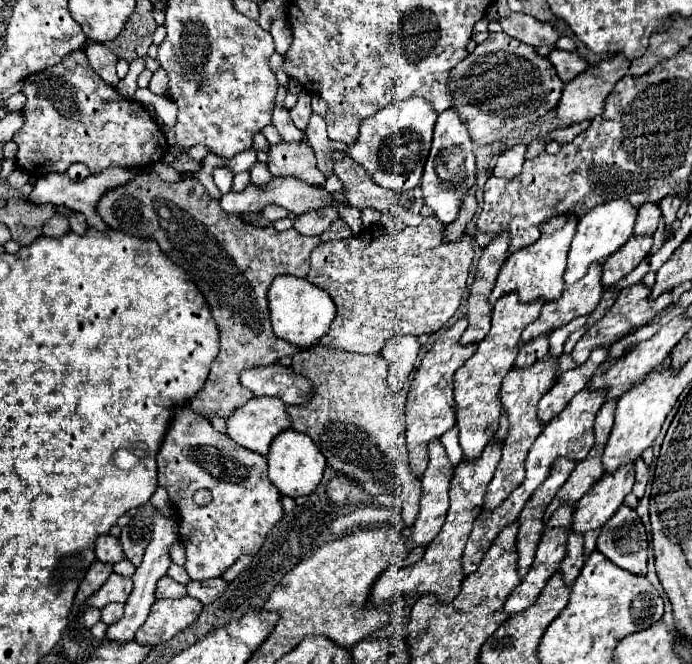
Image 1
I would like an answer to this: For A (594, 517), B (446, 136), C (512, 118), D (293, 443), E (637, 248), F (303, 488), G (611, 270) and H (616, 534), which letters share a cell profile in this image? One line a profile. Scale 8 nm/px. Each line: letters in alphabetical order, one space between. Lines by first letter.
A
B
C
D F
E G
H

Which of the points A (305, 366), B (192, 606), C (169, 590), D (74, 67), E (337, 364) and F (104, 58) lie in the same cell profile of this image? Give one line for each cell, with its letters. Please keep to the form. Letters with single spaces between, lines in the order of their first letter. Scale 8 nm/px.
A E
B
C
D
F

